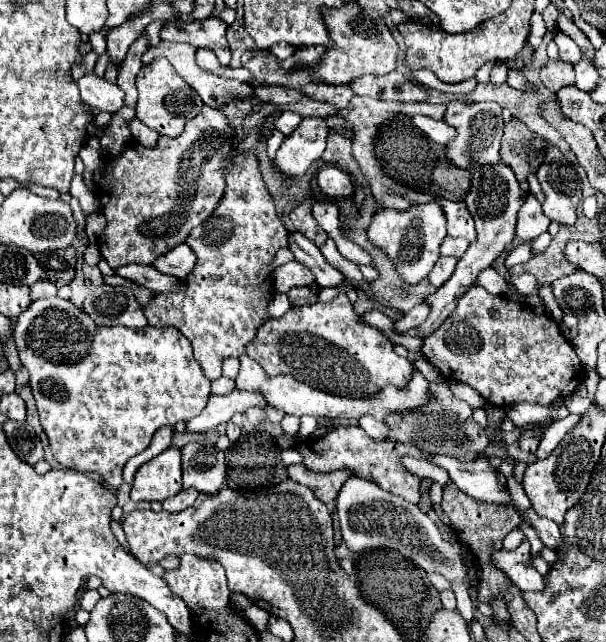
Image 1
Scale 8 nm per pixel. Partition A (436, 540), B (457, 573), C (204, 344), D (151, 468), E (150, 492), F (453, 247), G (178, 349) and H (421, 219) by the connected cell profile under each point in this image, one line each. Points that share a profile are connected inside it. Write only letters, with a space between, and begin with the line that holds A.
A B
C
D E
F
G
H

